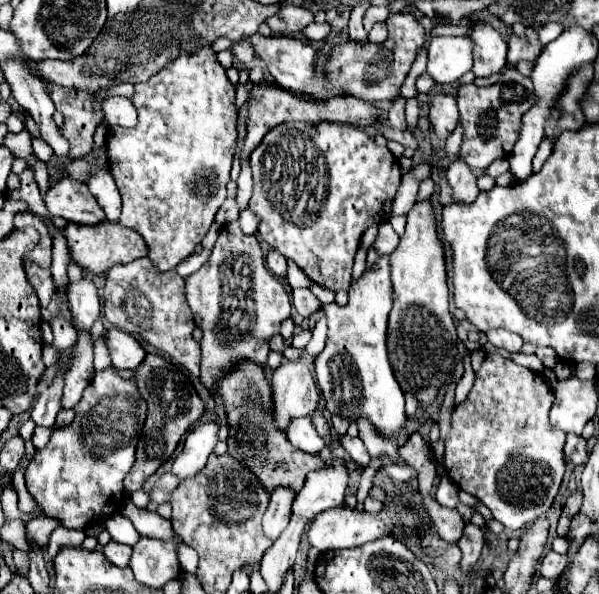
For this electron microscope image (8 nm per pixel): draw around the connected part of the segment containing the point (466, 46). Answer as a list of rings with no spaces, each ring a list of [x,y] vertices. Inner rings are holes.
[[[436,36],[428,46],[428,74],[436,84],[452,84],[472,68],[474,42],[464,36]]]

